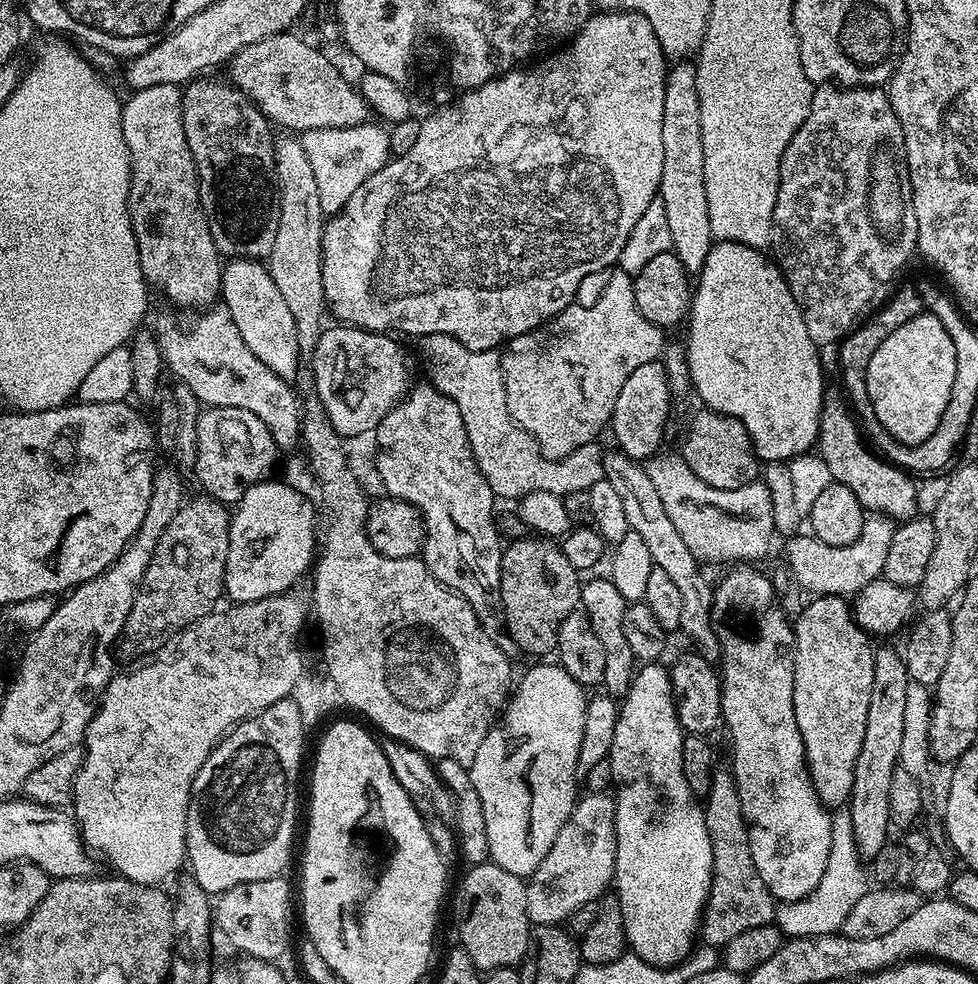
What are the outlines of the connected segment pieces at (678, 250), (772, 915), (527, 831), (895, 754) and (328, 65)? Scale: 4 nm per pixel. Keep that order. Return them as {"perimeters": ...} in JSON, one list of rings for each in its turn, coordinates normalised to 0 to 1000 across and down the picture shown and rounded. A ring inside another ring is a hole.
{"perimeters":[[[[695,63],[683,70],[683,86],[677,104],[677,185],[673,201],[681,213],[681,223],[685,229],[687,255],[704,278],[715,278],[722,266],[722,258],[726,258],[730,241],[726,234],[726,217],[722,213],[722,161],[718,161],[718,112],[714,104],[712,67],[708,63]]],[[[729,784],[728,798],[718,820],[728,857],[728,899],[716,933],[714,951],[721,960],[739,961],[763,945],[788,940],[793,934],[796,916],[789,912],[787,904],[783,904],[783,896],[779,896],[775,880],[771,880],[765,839],[761,836],[759,815],[747,784]]],[[[560,673],[545,674],[548,676],[533,691],[531,688],[513,727],[497,750],[493,750],[493,758],[489,758],[489,766],[485,766],[485,774],[481,777],[485,803],[489,803],[489,811],[493,811],[495,857],[499,859],[502,877],[533,892],[550,884],[550,876],[558,872],[566,852],[571,852],[571,843],[575,843],[589,818],[588,778],[591,777],[602,712],[595,696],[587,693],[572,674],[556,674]]],[[[897,658],[893,662],[894,694],[890,697],[890,717],[885,722],[885,747],[881,750],[881,762],[877,762],[877,774],[873,778],[873,799],[865,822],[872,833],[872,850],[875,853],[876,864],[880,871],[891,872],[902,864],[902,860],[909,857],[910,845],[910,797],[920,775],[922,762],[922,745],[926,742],[926,701],[930,694],[926,673],[919,662],[912,659]]],[[[299,30],[285,33],[243,51],[243,55],[239,55],[231,65],[236,84],[240,85],[279,127],[287,126],[290,129],[287,131],[298,132],[303,136],[326,130],[357,130],[373,125],[377,121],[378,111],[370,100],[367,88],[361,82],[359,85],[339,66],[337,58],[330,57],[321,46],[314,45],[309,38],[302,37],[301,34]]]]}

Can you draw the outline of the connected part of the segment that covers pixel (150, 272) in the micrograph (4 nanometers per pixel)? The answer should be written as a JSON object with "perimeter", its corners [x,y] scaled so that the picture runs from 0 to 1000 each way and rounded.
{"perimeter":[[[167,85],[144,89],[134,97],[125,106],[125,136],[135,162],[131,216],[141,246],[141,262],[145,266],[147,285],[184,313],[212,314],[220,310],[225,301],[227,261],[219,250],[219,242],[215,242],[213,222],[204,208],[203,181],[200,179],[196,153],[190,144],[190,132],[186,128],[188,104],[185,90],[178,85]]]}

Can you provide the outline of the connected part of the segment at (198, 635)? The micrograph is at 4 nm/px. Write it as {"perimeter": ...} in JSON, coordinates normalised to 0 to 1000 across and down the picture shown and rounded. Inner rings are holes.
{"perimeter":[[[296,600],[284,606],[268,608],[255,614],[238,613],[237,618],[226,617],[219,620],[213,626],[209,626],[202,632],[198,632],[193,638],[189,638],[180,647],[175,658],[169,657],[154,669],[148,670],[140,679],[132,683],[120,682],[105,703],[101,704],[100,714],[94,725],[94,732],[90,741],[86,744],[84,759],[86,761],[86,776],[80,783],[76,803],[72,814],[73,824],[82,842],[82,850],[86,853],[86,860],[99,871],[103,870],[111,878],[118,889],[135,894],[139,898],[167,899],[171,890],[176,890],[190,878],[190,835],[192,834],[192,820],[196,810],[198,791],[202,783],[207,783],[207,774],[215,770],[215,766],[225,757],[225,751],[232,748],[241,737],[248,732],[255,732],[257,728],[263,728],[268,722],[280,717],[280,713],[293,711],[300,706],[302,697],[313,686],[311,680],[311,667],[307,664],[307,641],[311,638],[311,629],[317,626],[317,610],[307,600]]]}

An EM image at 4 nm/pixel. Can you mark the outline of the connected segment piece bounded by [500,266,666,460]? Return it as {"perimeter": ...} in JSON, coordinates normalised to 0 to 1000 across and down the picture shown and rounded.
{"perimeter":[[[633,270],[627,271],[621,280],[613,302],[606,309],[586,307],[565,325],[526,342],[513,354],[511,371],[517,392],[517,413],[528,431],[543,441],[552,458],[563,467],[575,467],[591,457],[591,453],[606,450],[609,442],[623,434],[628,409],[632,409],[640,384],[660,368],[675,366],[681,353],[680,334],[661,327],[648,307],[647,282]]]}

